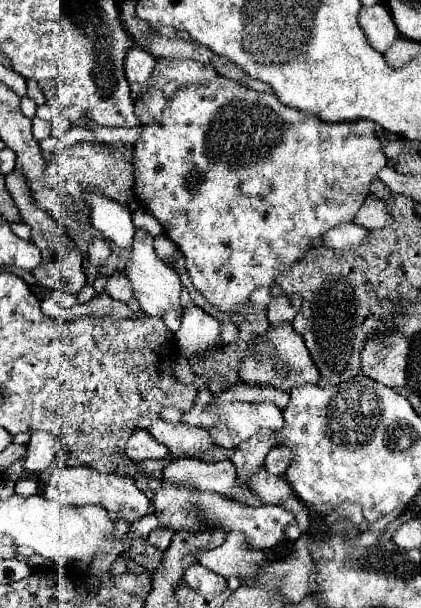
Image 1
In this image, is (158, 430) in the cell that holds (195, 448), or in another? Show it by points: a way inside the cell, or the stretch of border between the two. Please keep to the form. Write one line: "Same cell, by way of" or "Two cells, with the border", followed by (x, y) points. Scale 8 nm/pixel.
Same cell, by way of (198, 442), (166, 430)

